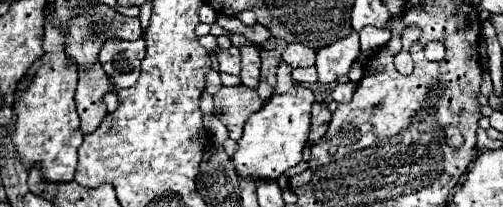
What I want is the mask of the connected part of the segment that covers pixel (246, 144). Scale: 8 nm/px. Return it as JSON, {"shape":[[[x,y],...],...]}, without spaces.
{"shape":[[[287,62],[279,64],[277,86],[271,100],[245,124],[243,136],[239,138],[237,150],[233,154],[233,162],[241,178],[251,178],[255,182],[277,180],[285,170],[301,162],[301,152],[309,136],[309,118],[315,96],[309,88],[303,88],[293,82],[291,70],[293,68]]]}

